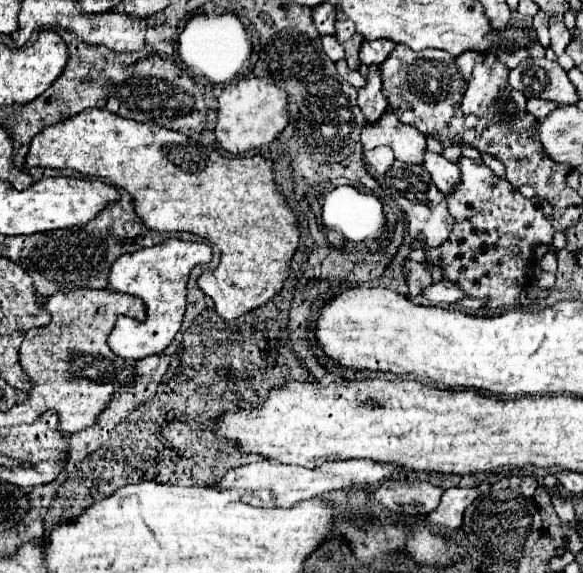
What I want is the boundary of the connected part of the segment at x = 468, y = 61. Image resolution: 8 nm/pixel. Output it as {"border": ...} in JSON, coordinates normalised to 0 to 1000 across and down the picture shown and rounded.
{"border":[[[798,89],[787,99],[780,99],[780,117],[784,117],[791,138],[804,141],[804,134],[811,127],[811,117],[818,110],[828,110],[832,103],[835,103],[835,92],[818,92],[818,89]]]}

